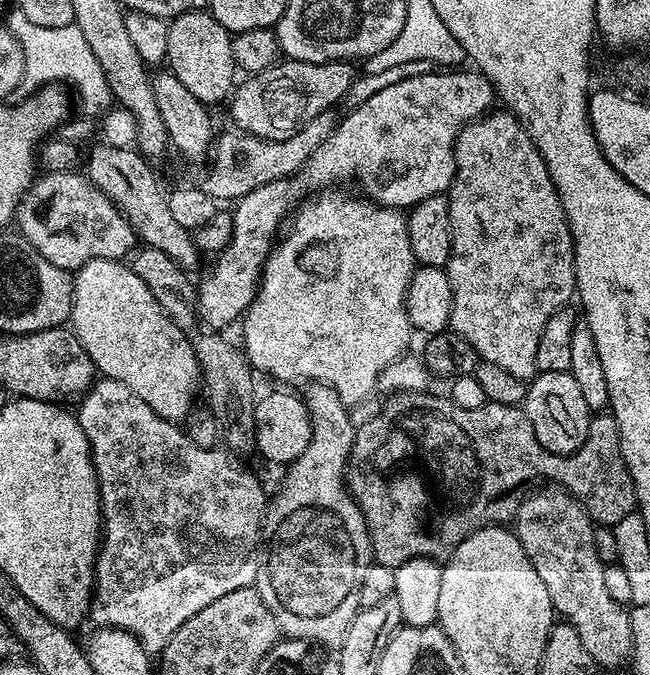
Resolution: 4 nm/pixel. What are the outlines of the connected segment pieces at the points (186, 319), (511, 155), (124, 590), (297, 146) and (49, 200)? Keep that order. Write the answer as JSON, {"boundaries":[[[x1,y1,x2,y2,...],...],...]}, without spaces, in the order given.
{"boundaries":[[[140,246,131,253,130,266,146,286,150,286,150,294,166,310,168,317,184,331,192,341,192,349,196,352,196,360,200,364,202,377,202,392,208,395,206,408,212,413,219,424,219,435,222,444,229,453,252,452,256,447,255,422,252,417,254,395,252,396,252,376,254,370,247,357,239,347,236,348,228,340,223,340,221,333,216,330,203,330,198,323,196,310,197,285,191,280,189,273,174,262,162,250]],[[507,110,489,111,478,120,472,120,456,139,454,150,454,162,456,173,452,179,452,185,447,190,448,213,450,214,450,258,446,265,446,271,450,278,450,294,452,295,452,309,448,323,451,331,457,332,466,343,476,352,477,357,483,362,494,362,494,366,506,370,506,374,514,374,514,378,525,382,531,381,537,375,536,355,538,354,538,338,542,330,546,330,546,322,560,308,569,303,568,299,577,295,576,271,574,270,574,250,572,249,572,232,568,228,568,219,560,205,558,194,554,190,554,182,550,178,550,170,530,134,521,126,516,117]],[[107,378,97,379,91,389,84,393,79,404,78,419,88,439,92,465,100,487,100,518,102,521,102,535,96,554,96,583,92,589,90,620,92,616,93,625,116,628,136,636,149,654,159,654,163,652,166,642,170,642,174,630,178,630,178,626,182,626,186,618,194,618,198,610,210,606,210,602,222,598,222,594,230,594,230,590,251,588,255,585,260,565,260,541,266,507,264,488,260,485,258,477,251,476,236,461,239,459,235,455,229,454,220,446,210,449,196,446,183,427,154,414,154,410,150,410,150,406,146,406,146,402,142,402,142,398,138,398,138,394,134,394,134,390,130,390,130,386,122,382]],[[331,111,318,114,302,130,298,130,290,138,281,140,263,140,249,132,231,130,232,132,220,132,215,137,210,151,212,165,208,168,202,180,202,187,218,202,235,202,241,200,250,190,258,190,258,186,266,186,266,182,285,180,287,176,295,176,300,167,308,161,310,154,326,142,334,127,334,116]],[[76,170,44,172,29,188,23,202,18,206,15,227,20,235,25,236,30,242,30,246,34,246,34,250,38,250,42,258,46,258,46,262,54,262,54,266,59,268,75,270,81,268,86,262,98,258,124,260,133,251,138,240,136,233,132,230,132,224,120,213,115,202,106,194,102,194,98,186,92,184,87,175,80,173,79,176,78,173,79,171]]]}

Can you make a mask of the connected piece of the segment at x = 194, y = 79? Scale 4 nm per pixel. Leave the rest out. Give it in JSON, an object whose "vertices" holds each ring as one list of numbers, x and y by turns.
{"vertices":[[187,12,170,21,170,42,166,46,166,64,179,82,198,98,198,102,213,106,219,100,227,101,238,80,238,69,232,49,233,33,228,32,215,20,211,12]]}

